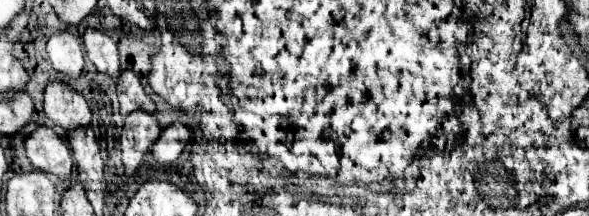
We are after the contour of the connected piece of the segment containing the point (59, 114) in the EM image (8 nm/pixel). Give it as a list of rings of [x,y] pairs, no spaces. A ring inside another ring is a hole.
[[[50,83],[44,91],[44,113],[62,129],[90,125],[90,111],[84,97],[64,83]]]

